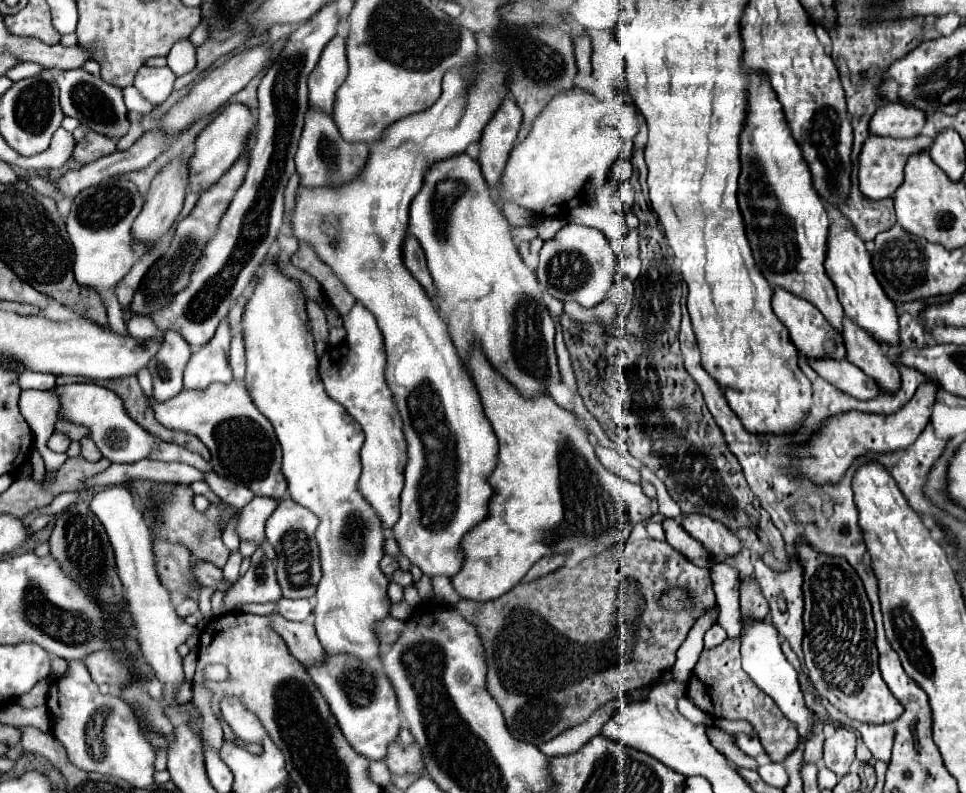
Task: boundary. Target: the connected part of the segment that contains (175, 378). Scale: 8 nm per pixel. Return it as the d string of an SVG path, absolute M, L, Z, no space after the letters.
M167 330L159 352L147 364L153 376L153 398L165 402L183 390L183 372L191 358L191 346L179 332Z

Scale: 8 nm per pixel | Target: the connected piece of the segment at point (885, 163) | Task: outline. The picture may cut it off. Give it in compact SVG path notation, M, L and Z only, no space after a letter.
M869 136L865 140L861 156L859 156L859 188L861 188L861 192L873 200L893 196L895 190L903 184L903 168L907 164L909 156L913 156L915 152L929 150L931 140L935 140L935 138L933 136L915 136L915 138L907 138L907 140L895 140L889 136Z

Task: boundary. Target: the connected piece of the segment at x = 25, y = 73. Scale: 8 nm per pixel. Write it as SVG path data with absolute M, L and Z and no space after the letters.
M21 62L21 64L17 64L15 68L11 68L11 70L7 70L7 78L11 78L13 82L17 82L17 80L23 80L23 78L31 78L31 76L37 76L39 72L43 72L45 68L41 66L41 64L31 64L31 62Z

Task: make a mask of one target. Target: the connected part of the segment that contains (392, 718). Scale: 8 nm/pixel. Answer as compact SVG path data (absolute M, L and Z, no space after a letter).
M347 654L327 656L323 666L307 668L307 672L329 702L329 708L351 748L369 760L383 760L387 746L397 738L401 728L397 698L389 678L379 676L369 668L369 664L363 664Z

